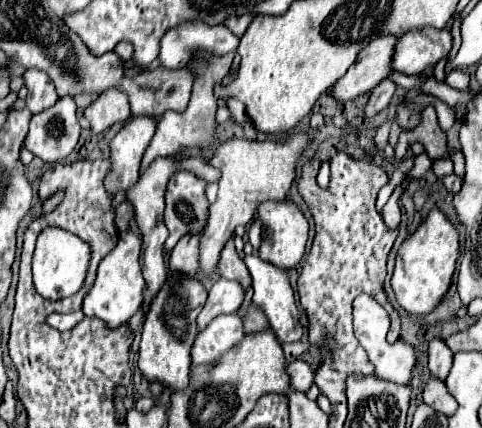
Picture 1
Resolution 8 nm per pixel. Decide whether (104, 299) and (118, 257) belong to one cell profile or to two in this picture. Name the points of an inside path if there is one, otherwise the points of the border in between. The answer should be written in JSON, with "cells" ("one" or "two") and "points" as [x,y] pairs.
{"cells":"one","points":[[116,278]]}

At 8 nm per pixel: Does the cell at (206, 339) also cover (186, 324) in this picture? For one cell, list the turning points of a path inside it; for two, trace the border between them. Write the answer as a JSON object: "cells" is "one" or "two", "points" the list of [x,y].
{"cells":"two","points":[[192,368],[192,358],[190,353],[196,335],[198,334],[198,331]]}

